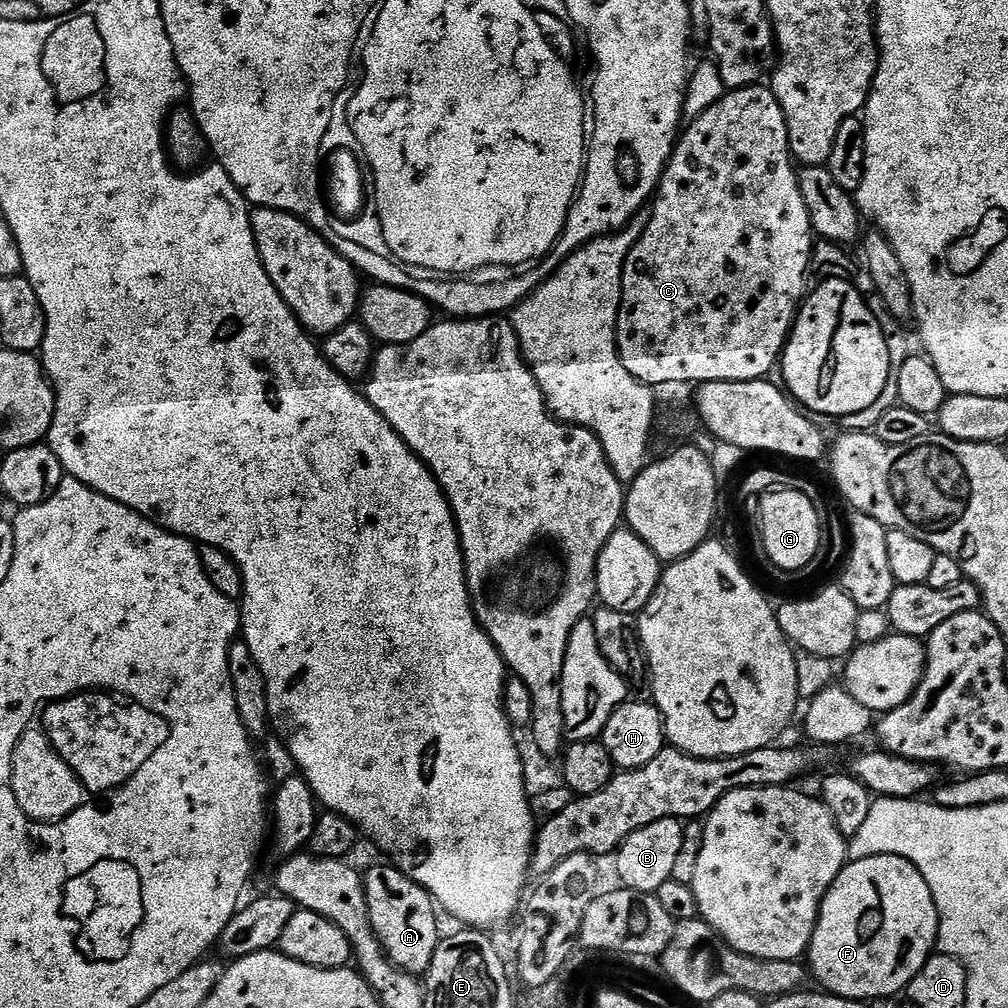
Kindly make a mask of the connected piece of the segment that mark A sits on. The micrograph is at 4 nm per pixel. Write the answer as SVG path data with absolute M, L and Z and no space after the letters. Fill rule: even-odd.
M384 863L381 868L372 868L363 873L370 926L392 965L403 972L427 973L434 950L442 939L440 924L436 921L437 905L425 888L415 884L391 863Z

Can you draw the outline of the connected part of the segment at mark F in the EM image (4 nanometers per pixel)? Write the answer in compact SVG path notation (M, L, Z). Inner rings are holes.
M881 854L861 860L849 860L838 878L834 878L831 890L824 896L820 917L808 944L807 967L810 972L812 967L812 972L820 983L817 985L836 996L865 1002L892 998L907 989L908 983L937 951L936 935L939 925L940 915L934 906L934 894L930 894L930 886L926 886L926 878L922 878L920 871L906 858Z

